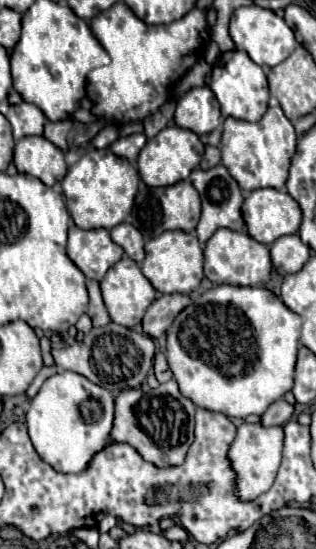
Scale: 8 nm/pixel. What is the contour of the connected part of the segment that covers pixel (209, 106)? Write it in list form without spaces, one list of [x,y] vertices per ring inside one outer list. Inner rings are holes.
[[[195,87],[177,103],[175,123],[197,135],[211,133],[221,125],[221,109],[209,87]]]

